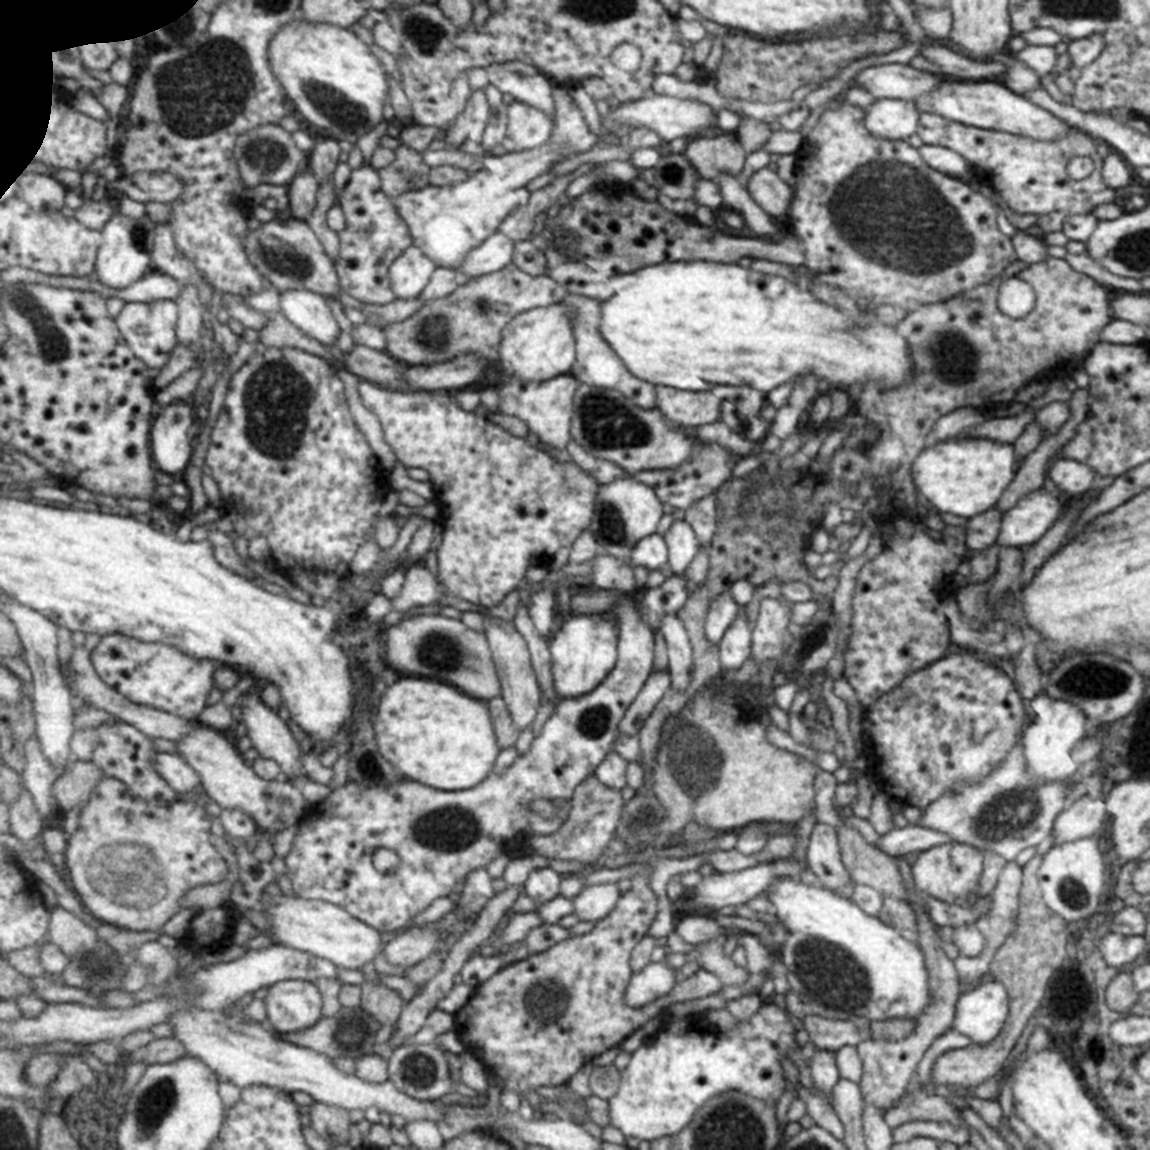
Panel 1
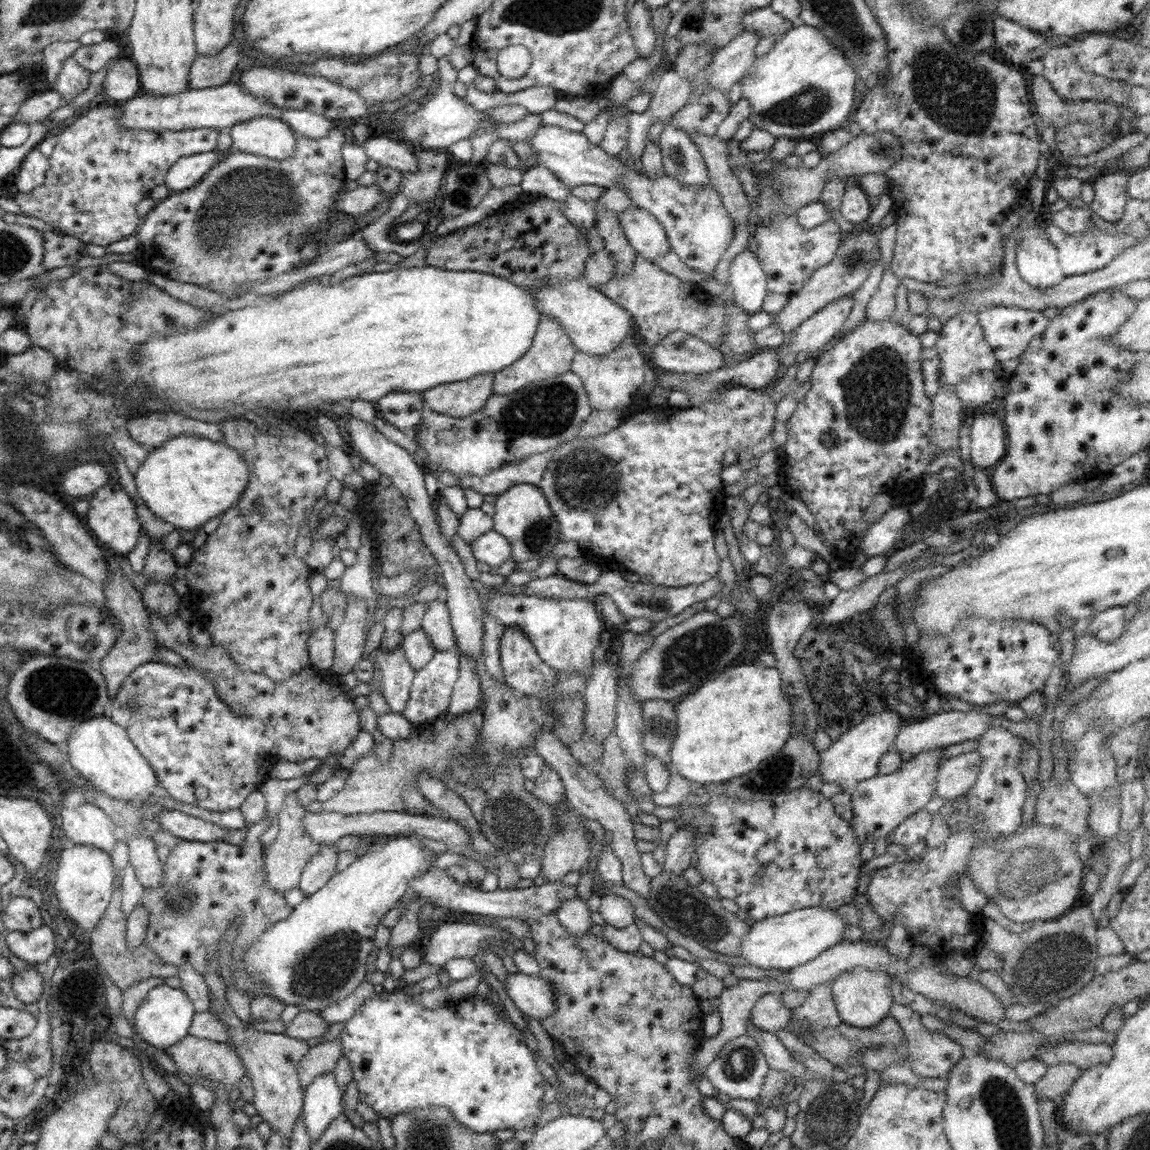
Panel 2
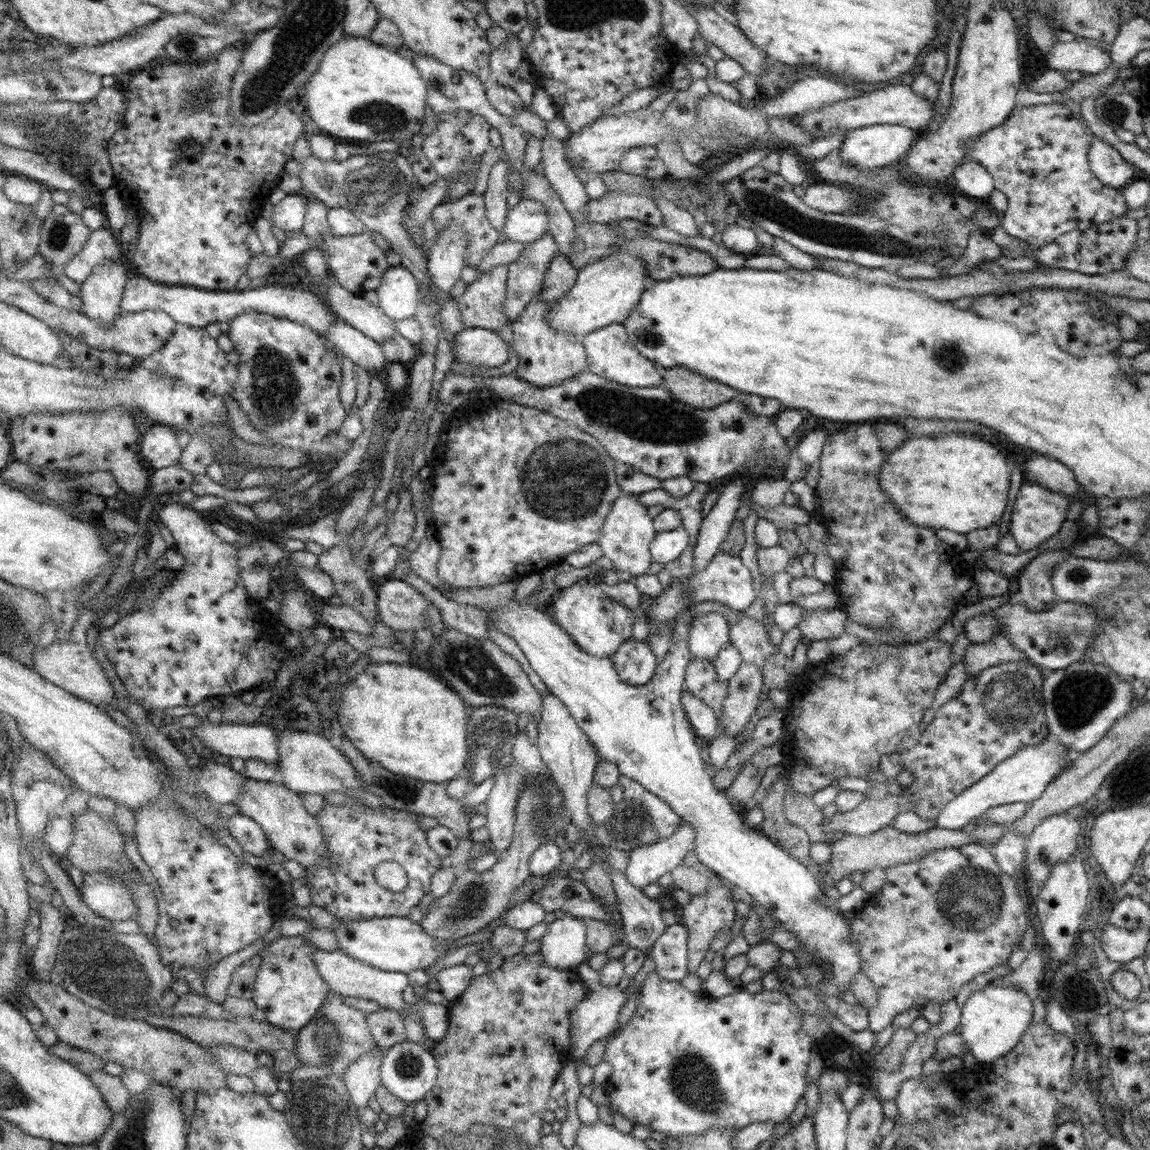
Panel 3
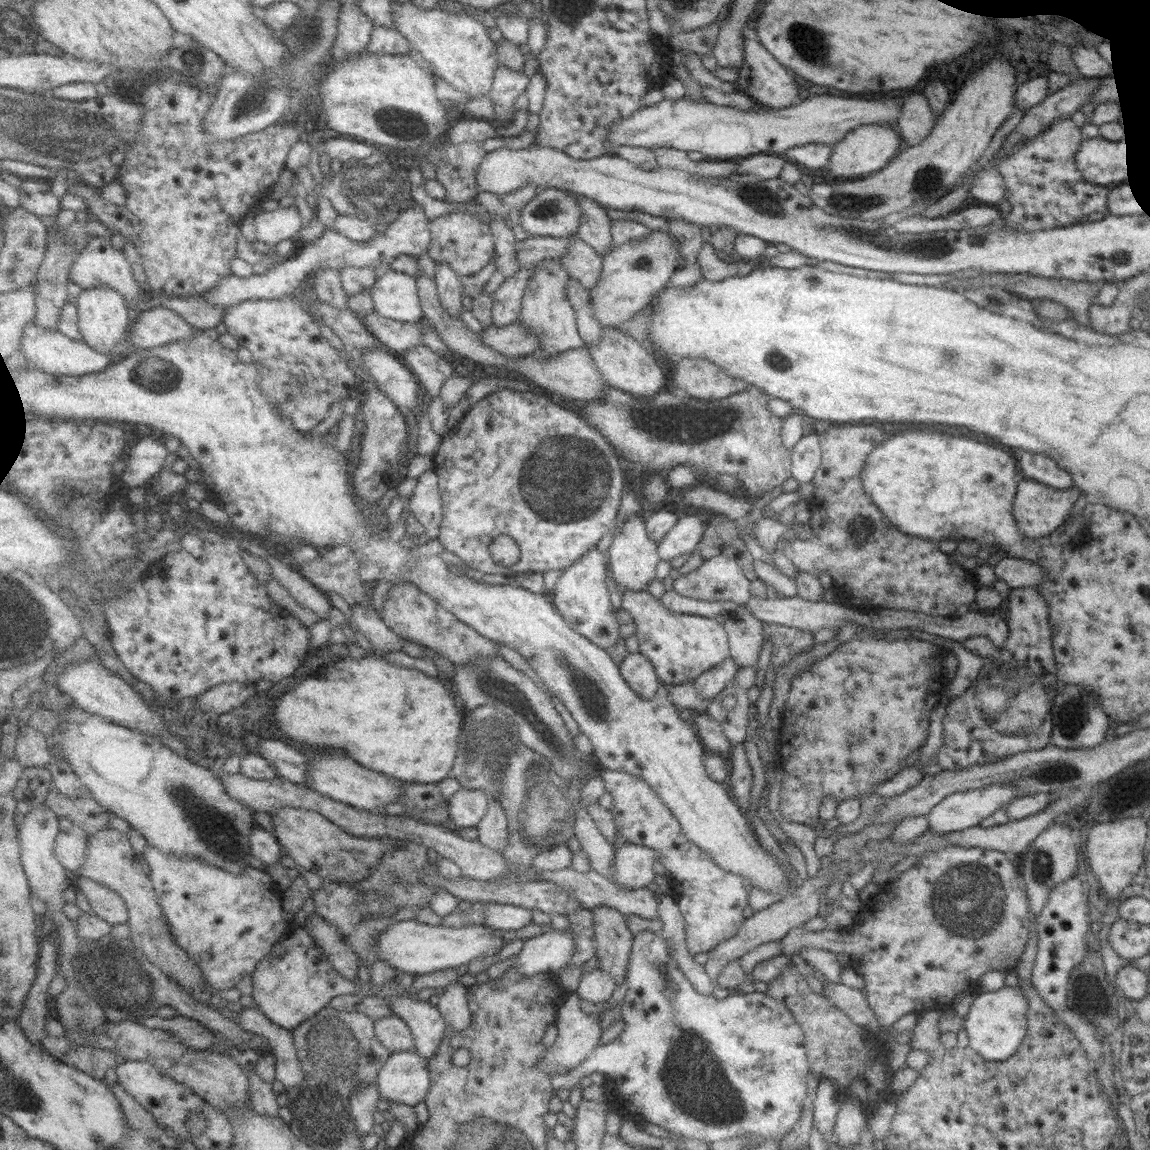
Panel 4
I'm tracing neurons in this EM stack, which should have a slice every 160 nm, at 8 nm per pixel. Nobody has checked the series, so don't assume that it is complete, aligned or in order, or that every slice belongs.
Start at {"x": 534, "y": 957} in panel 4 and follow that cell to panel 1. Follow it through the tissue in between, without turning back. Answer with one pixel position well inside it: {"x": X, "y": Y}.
{"x": 597, "y": 903}

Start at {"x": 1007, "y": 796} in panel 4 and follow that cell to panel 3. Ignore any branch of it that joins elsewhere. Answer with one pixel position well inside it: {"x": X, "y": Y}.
{"x": 1021, "y": 779}

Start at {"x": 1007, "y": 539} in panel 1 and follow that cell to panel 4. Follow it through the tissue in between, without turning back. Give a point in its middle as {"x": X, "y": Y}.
{"x": 1039, "y": 510}

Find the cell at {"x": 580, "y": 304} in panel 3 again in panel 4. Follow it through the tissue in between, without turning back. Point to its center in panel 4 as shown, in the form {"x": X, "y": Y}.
{"x": 633, "y": 275}

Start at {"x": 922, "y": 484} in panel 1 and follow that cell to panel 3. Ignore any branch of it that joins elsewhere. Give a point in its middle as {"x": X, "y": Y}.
{"x": 955, "y": 484}

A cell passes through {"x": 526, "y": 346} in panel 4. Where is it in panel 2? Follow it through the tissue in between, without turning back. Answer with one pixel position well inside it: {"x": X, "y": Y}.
{"x": 677, "y": 352}

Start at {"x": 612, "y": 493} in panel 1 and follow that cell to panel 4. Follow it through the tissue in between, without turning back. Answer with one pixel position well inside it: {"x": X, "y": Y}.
{"x": 633, "y": 559}

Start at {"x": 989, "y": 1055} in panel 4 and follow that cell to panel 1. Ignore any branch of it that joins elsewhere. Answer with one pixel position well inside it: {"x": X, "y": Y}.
{"x": 981, "y": 1012}

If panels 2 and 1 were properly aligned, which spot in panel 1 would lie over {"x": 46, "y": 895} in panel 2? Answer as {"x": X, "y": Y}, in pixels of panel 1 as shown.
{"x": 1109, "y": 901}

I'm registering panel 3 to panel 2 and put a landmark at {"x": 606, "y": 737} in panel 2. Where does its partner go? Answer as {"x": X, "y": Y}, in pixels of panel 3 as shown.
{"x": 543, "y": 737}

